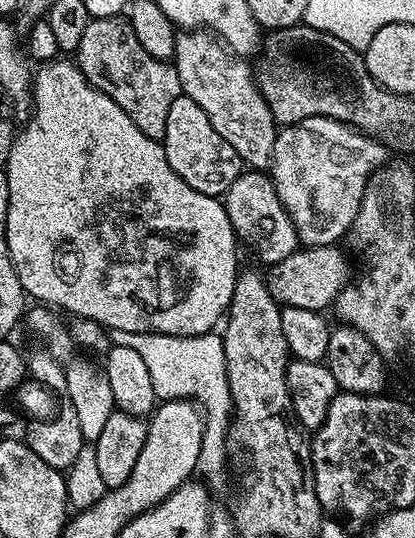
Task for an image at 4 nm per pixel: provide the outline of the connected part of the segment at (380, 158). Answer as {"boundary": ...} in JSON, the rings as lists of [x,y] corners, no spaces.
{"boundary":[[[313,117],[277,130],[268,172],[303,246],[332,245],[353,228],[366,184],[387,164],[381,140],[336,119]]]}

